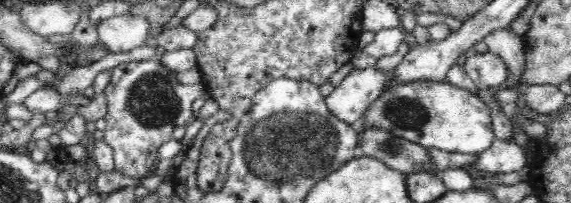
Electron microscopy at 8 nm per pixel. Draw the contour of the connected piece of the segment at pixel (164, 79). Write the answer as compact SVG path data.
M126 61L111 71L112 80L103 91L108 101L103 139L113 149L115 171L143 179L156 169L160 145L172 139L176 127L188 126L196 117L192 109L194 99L208 100L210 96L200 83L180 85L176 72L160 61Z

